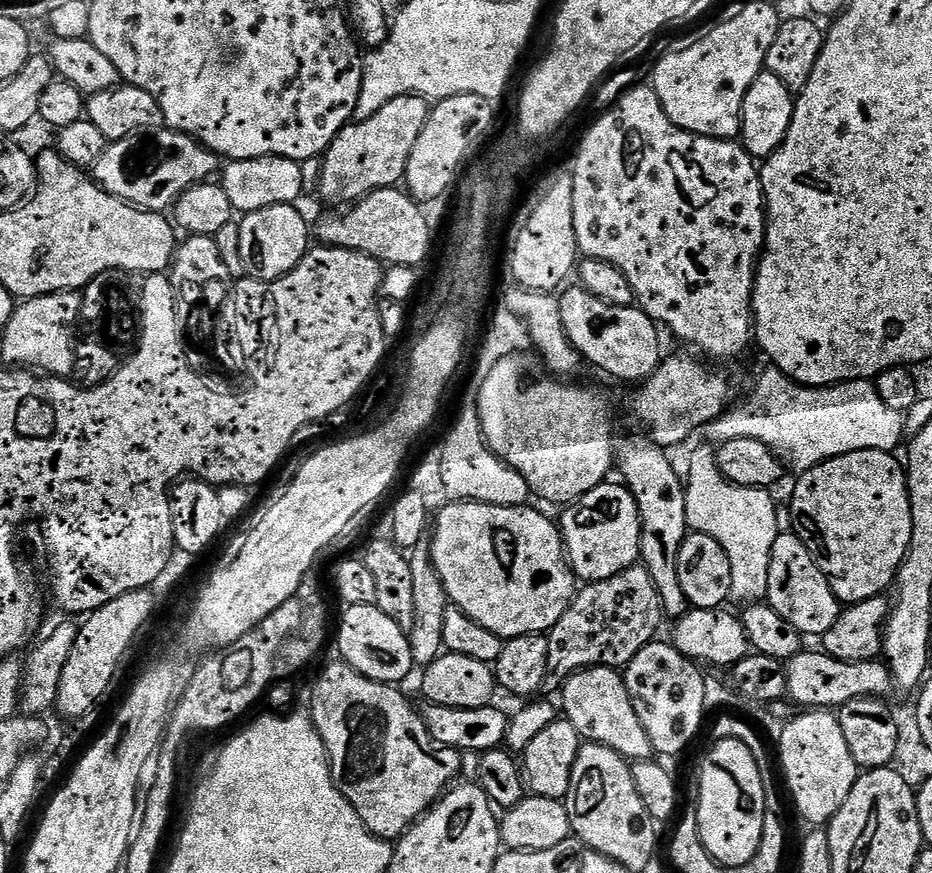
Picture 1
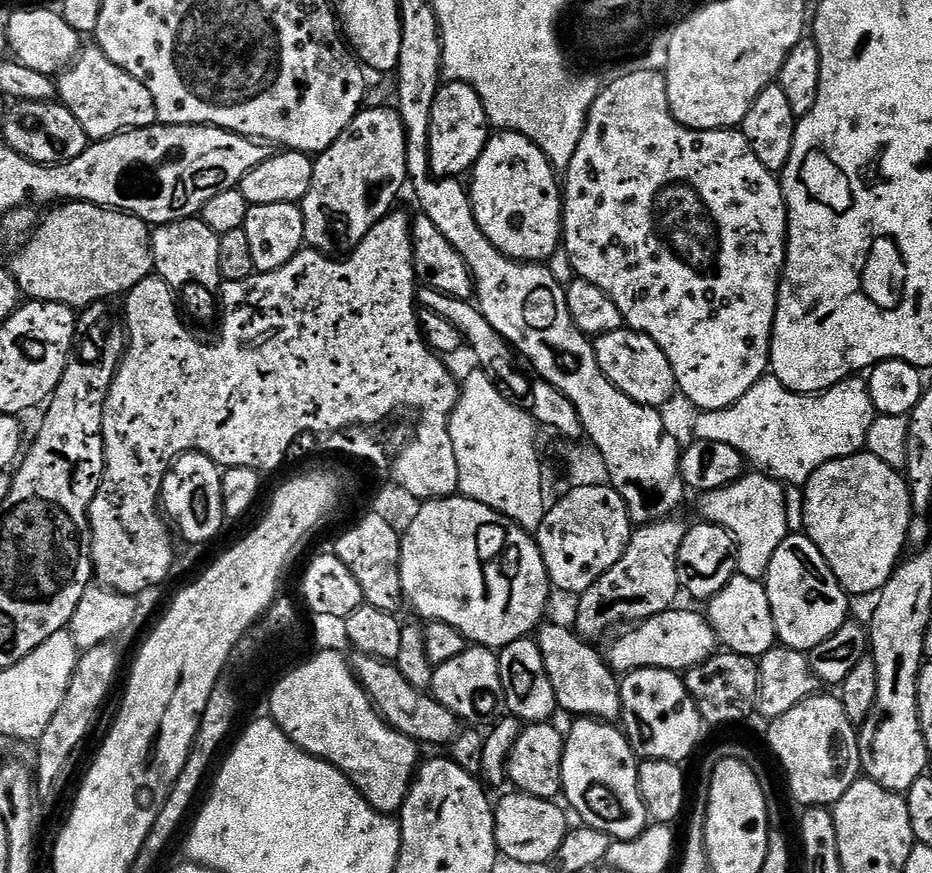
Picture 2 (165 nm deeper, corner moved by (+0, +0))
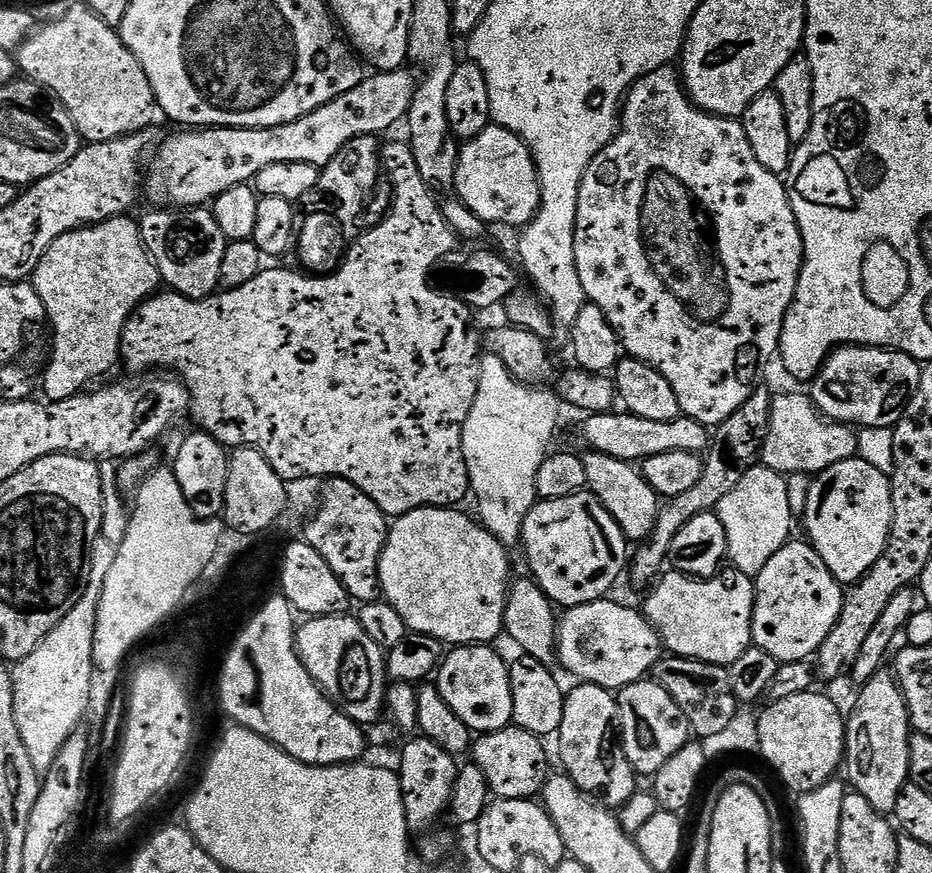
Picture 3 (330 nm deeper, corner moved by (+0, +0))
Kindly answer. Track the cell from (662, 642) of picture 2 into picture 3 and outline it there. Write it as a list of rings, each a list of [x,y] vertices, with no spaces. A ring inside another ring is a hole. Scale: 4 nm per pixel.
[[[613,598],[595,600],[577,608],[569,608],[559,617],[556,653],[559,667],[564,667],[577,681],[597,684],[609,690],[619,690],[645,679],[662,658],[662,641],[656,627],[644,617],[643,611],[627,608]]]

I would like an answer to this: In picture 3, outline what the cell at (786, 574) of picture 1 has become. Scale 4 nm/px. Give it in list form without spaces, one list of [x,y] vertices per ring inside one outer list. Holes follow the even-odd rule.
[[[795,540],[784,544],[754,578],[756,601],[752,615],[752,642],[780,664],[815,657],[822,642],[826,642],[826,634],[830,634],[838,622],[845,593],[840,581],[830,574],[826,562],[822,562],[811,543]]]

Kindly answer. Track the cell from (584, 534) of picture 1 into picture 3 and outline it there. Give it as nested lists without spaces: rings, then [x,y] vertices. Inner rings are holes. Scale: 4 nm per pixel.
[[[585,490],[557,500],[537,499],[526,514],[520,544],[528,559],[531,579],[544,595],[561,609],[577,608],[605,599],[630,560],[630,542],[622,534],[618,522],[602,506],[599,498]]]

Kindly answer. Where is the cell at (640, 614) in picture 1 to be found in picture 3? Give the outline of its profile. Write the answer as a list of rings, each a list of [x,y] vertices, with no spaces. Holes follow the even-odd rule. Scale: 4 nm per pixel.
[[[764,384],[757,385],[750,398],[746,400],[730,416],[715,429],[709,450],[704,458],[704,470],[702,477],[694,486],[690,487],[683,494],[678,494],[665,501],[660,508],[659,516],[655,520],[654,530],[651,536],[637,548],[638,552],[633,553],[630,576],[632,572],[632,582],[642,588],[649,587],[658,577],[660,571],[667,563],[670,543],[674,542],[674,537],[682,530],[682,526],[696,517],[700,513],[713,511],[719,507],[722,498],[726,498],[738,486],[750,468],[755,467],[759,459],[761,448],[769,432],[770,410],[772,408],[773,395],[764,387]]]

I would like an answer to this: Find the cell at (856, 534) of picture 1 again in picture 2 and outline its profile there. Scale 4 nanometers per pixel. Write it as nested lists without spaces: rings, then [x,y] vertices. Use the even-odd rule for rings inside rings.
[[[863,450],[855,456],[826,462],[803,485],[802,491],[803,535],[818,546],[837,582],[852,598],[879,593],[901,563],[908,544],[914,513],[907,479]]]

